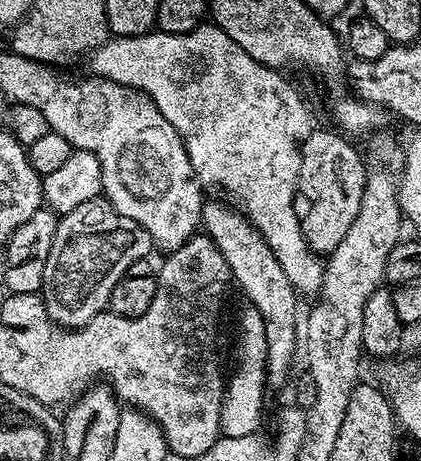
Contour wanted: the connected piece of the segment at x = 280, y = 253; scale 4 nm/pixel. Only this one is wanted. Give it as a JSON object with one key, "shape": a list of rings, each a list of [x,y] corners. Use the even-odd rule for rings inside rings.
{"shape":[[[200,25],[194,27],[189,33],[177,33],[176,35],[165,33],[158,29],[152,29],[145,35],[111,37],[108,38],[107,42],[100,45],[100,47],[94,48],[90,52],[89,58],[91,58],[90,74],[92,76],[100,79],[108,79],[109,81],[117,81],[126,87],[143,91],[150,97],[153,105],[157,105],[157,109],[161,109],[161,117],[165,117],[165,121],[169,121],[169,125],[173,125],[173,129],[177,129],[177,133],[183,138],[187,156],[193,165],[195,175],[198,177],[200,184],[207,189],[216,187],[217,190],[224,191],[228,195],[226,198],[232,204],[238,205],[241,208],[250,223],[261,233],[265,245],[269,245],[269,249],[273,249],[273,257],[277,257],[277,261],[281,261],[281,269],[285,269],[285,277],[289,277],[289,281],[295,286],[295,290],[300,296],[318,296],[321,285],[323,284],[325,263],[305,241],[300,212],[298,210],[295,212],[295,199],[297,203],[303,143],[311,136],[313,124],[311,124],[311,115],[307,112],[307,107],[303,104],[302,97],[295,92],[295,87],[286,79],[286,74],[274,71],[271,67],[266,67],[257,61],[253,61],[253,57],[249,57],[249,53],[245,53],[245,49],[241,49],[241,45],[237,45],[237,41],[233,41],[233,37],[229,37],[222,29],[214,25]]]}

